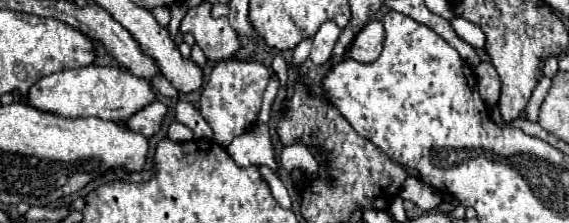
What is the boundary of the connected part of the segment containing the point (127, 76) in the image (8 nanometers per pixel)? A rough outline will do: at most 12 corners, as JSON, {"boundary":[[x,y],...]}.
{"boundary":[[77,67],[31,85],[61,117],[127,119],[155,101],[123,67]]}

